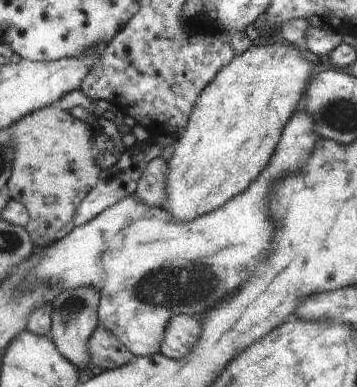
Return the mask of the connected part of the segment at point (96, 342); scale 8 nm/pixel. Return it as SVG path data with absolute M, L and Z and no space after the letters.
M99 326L90 337L89 350L91 363L103 370L115 369L129 364L135 357L112 331Z

